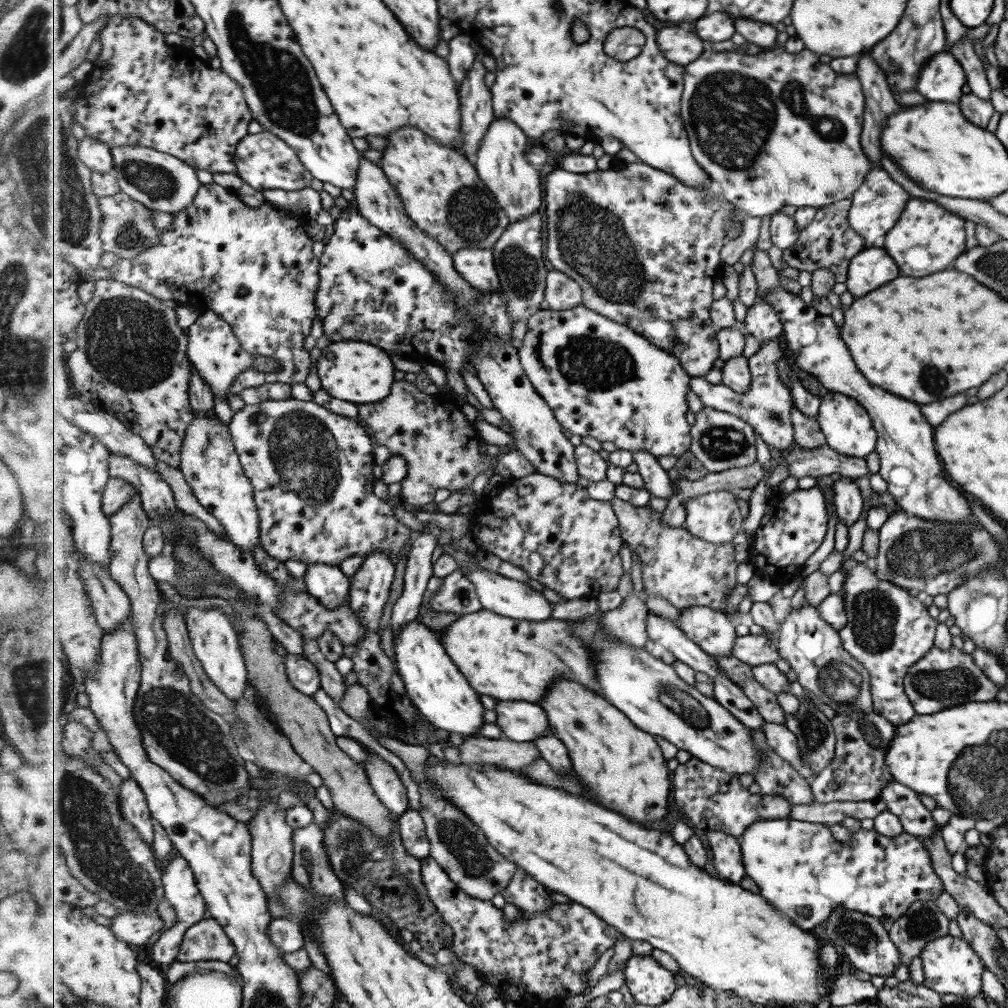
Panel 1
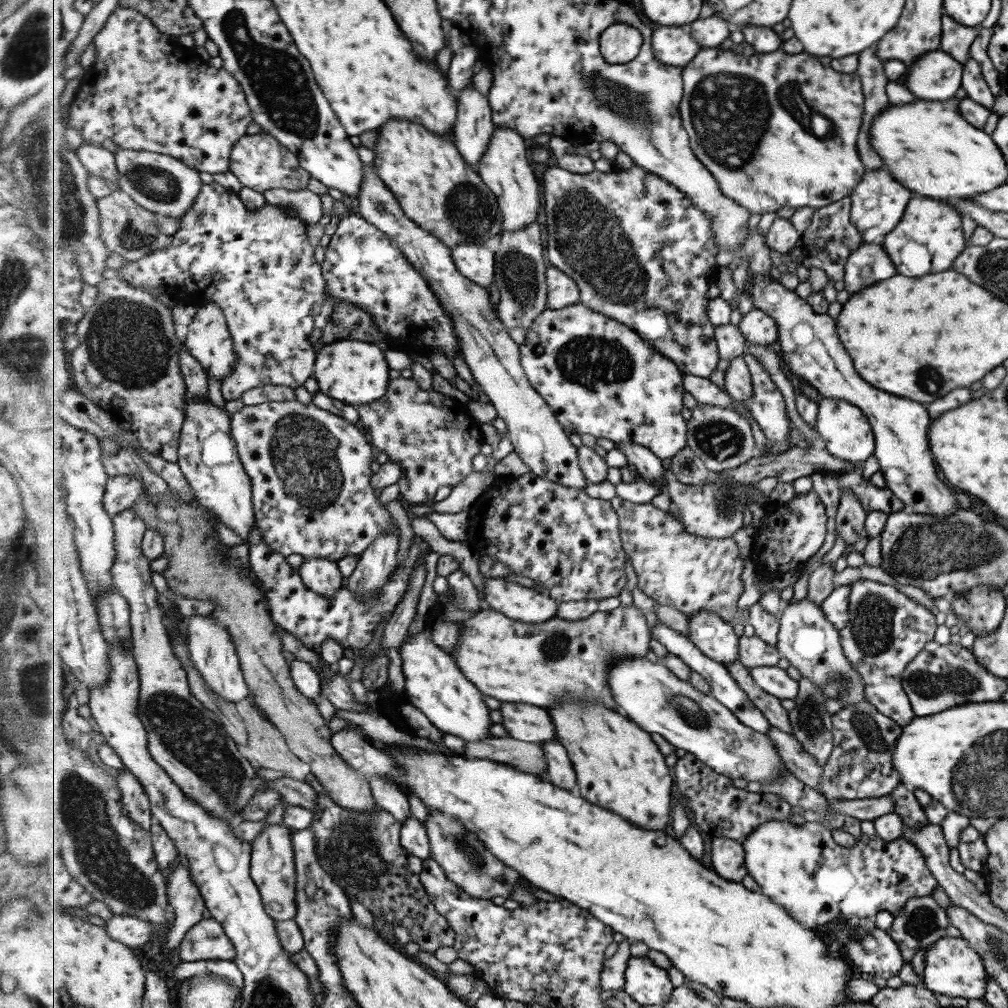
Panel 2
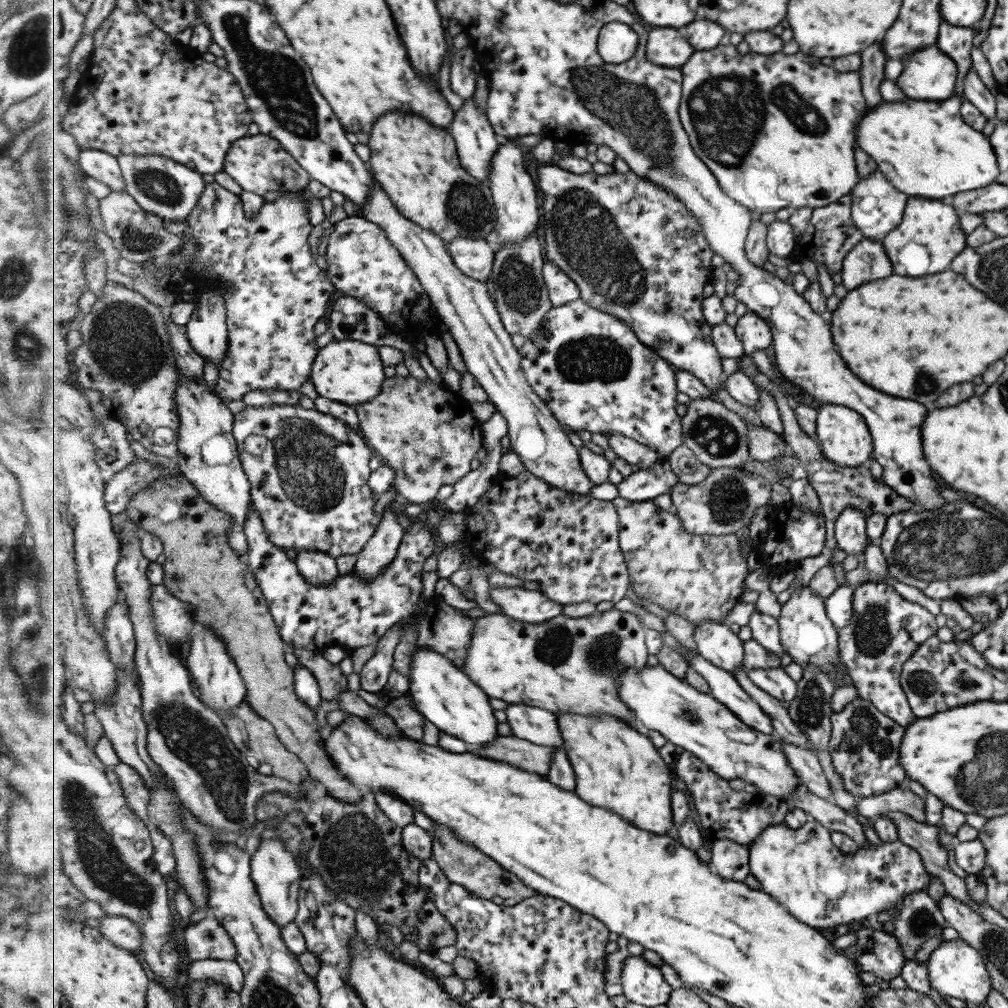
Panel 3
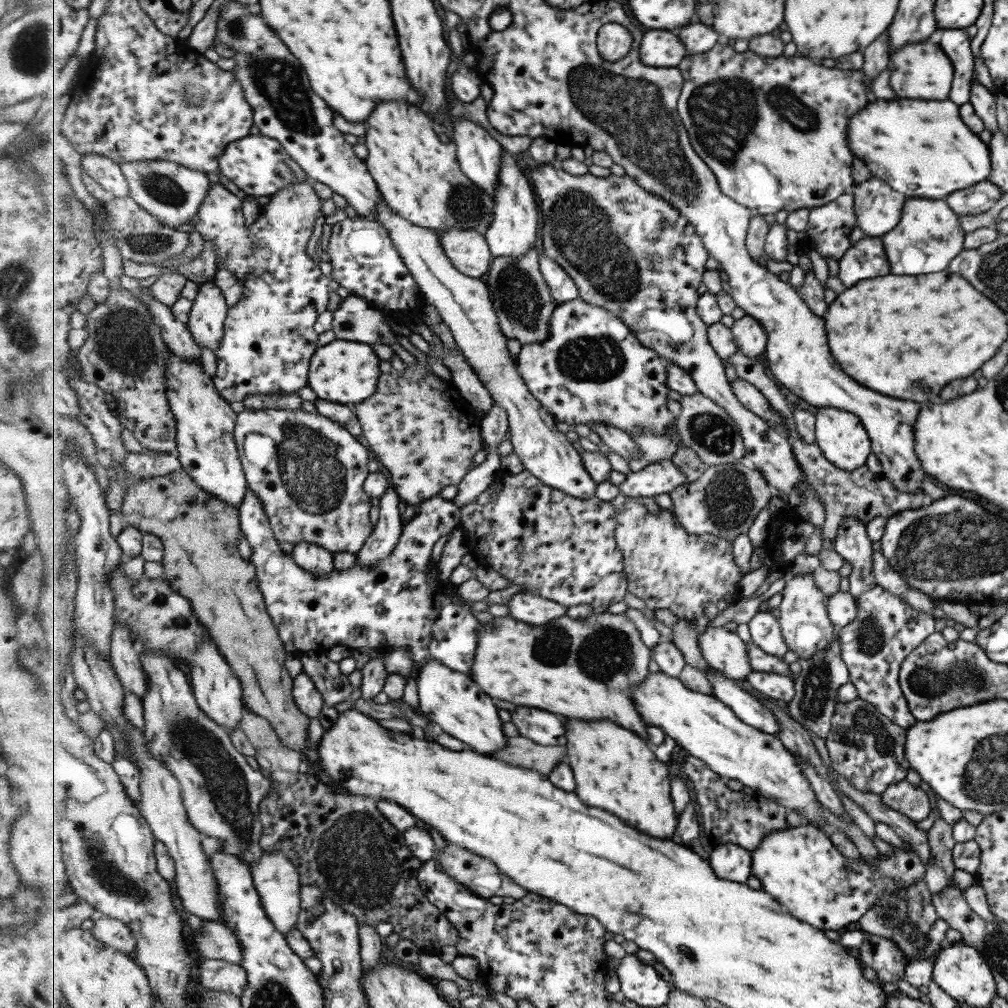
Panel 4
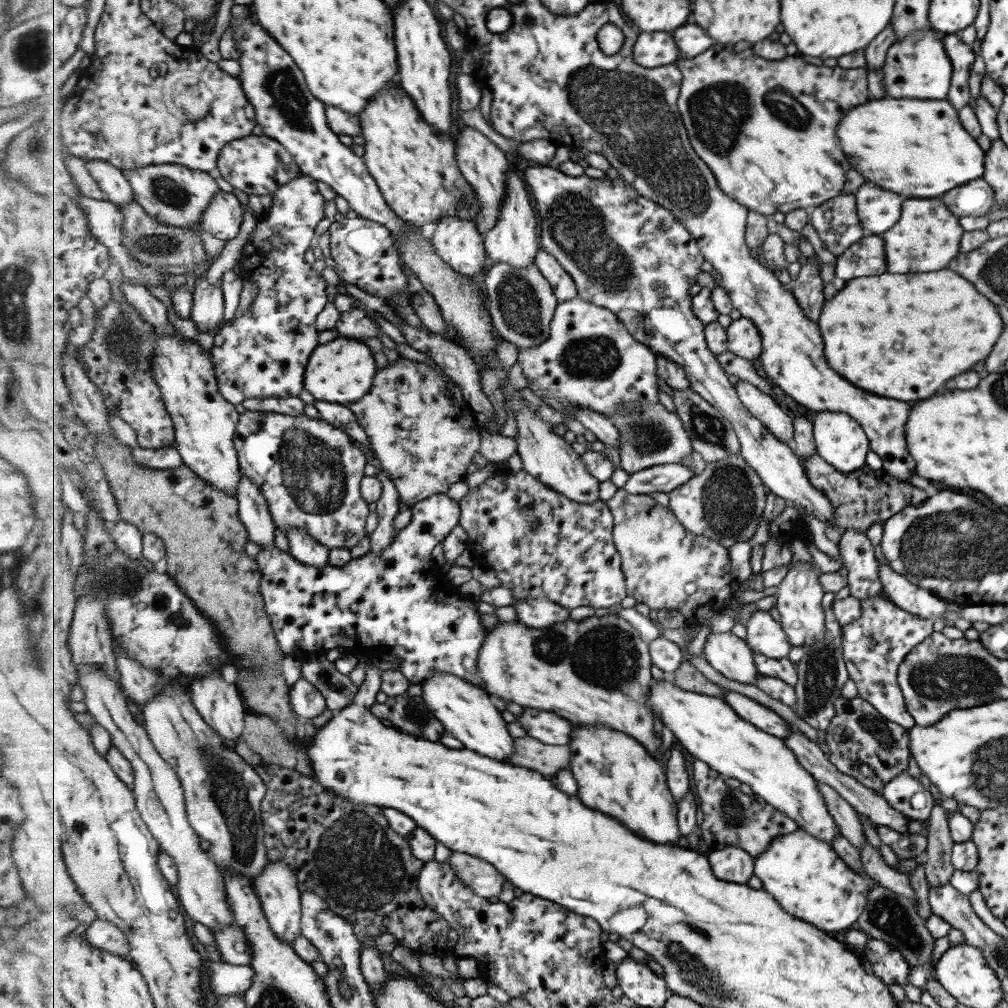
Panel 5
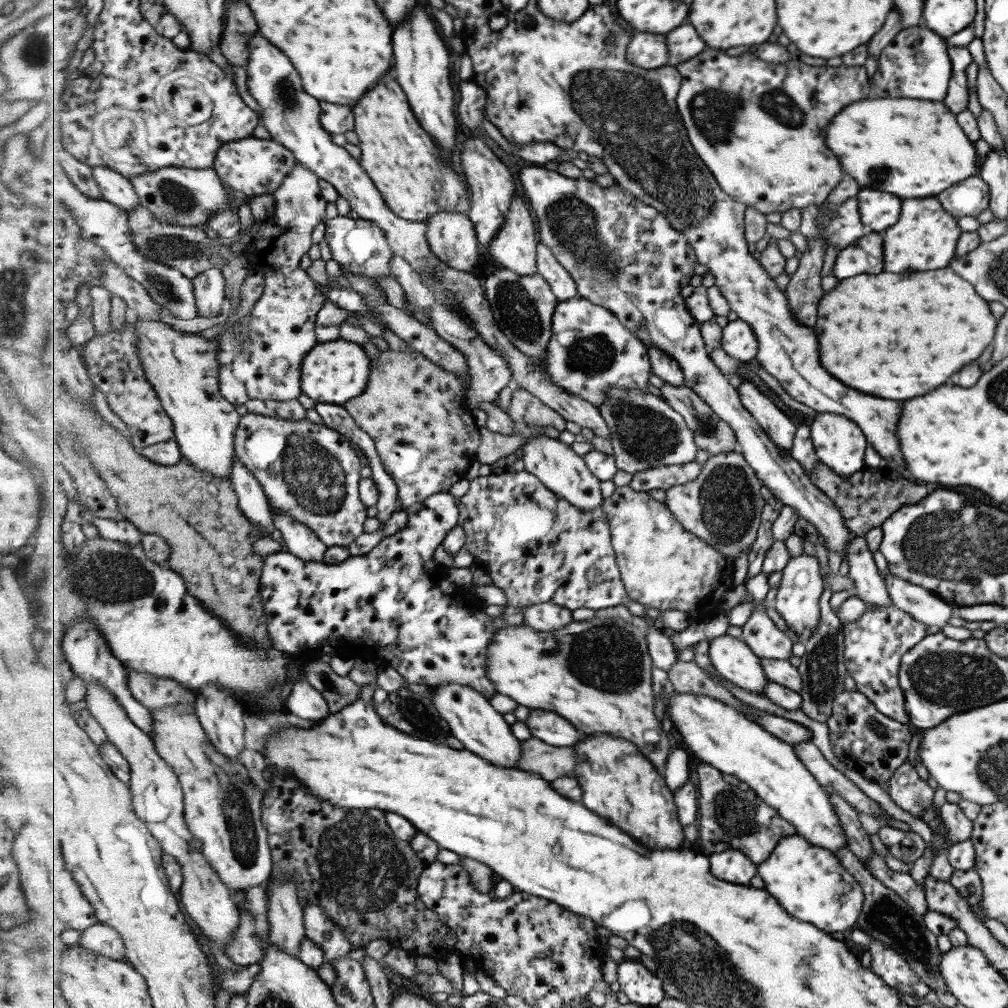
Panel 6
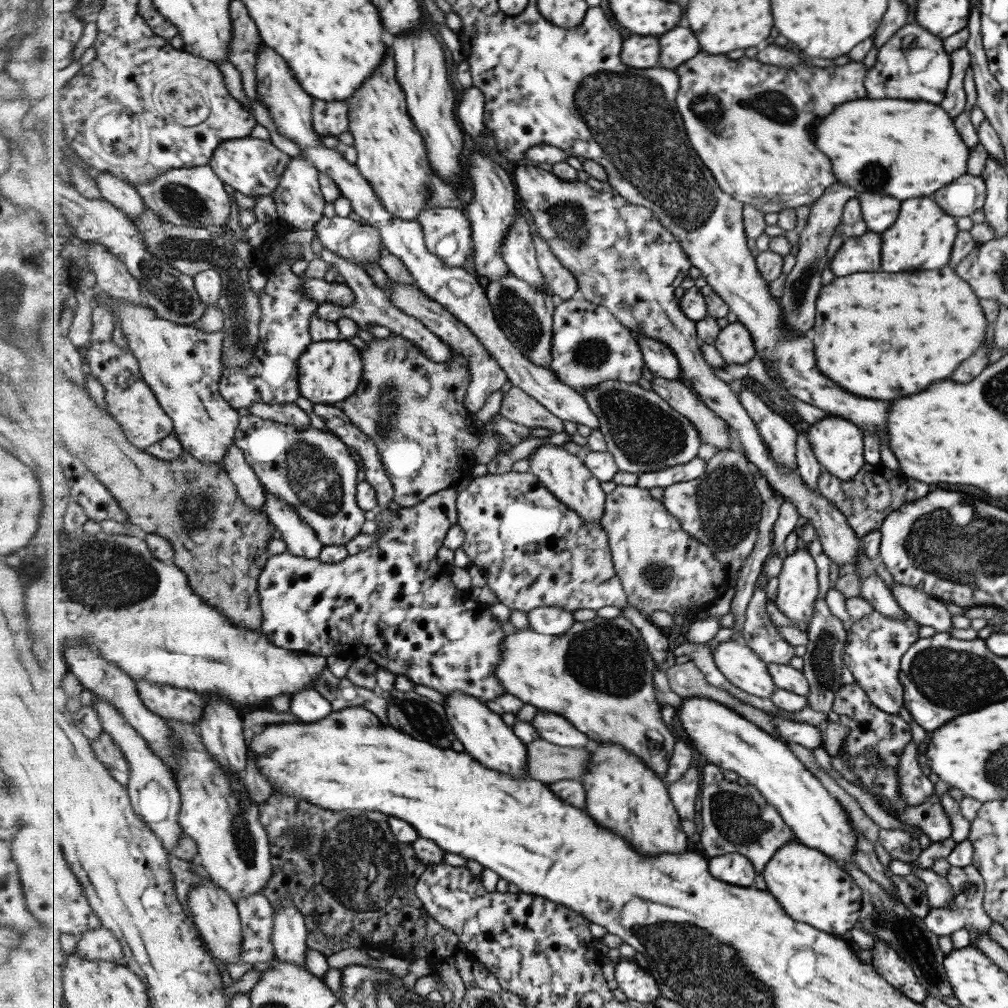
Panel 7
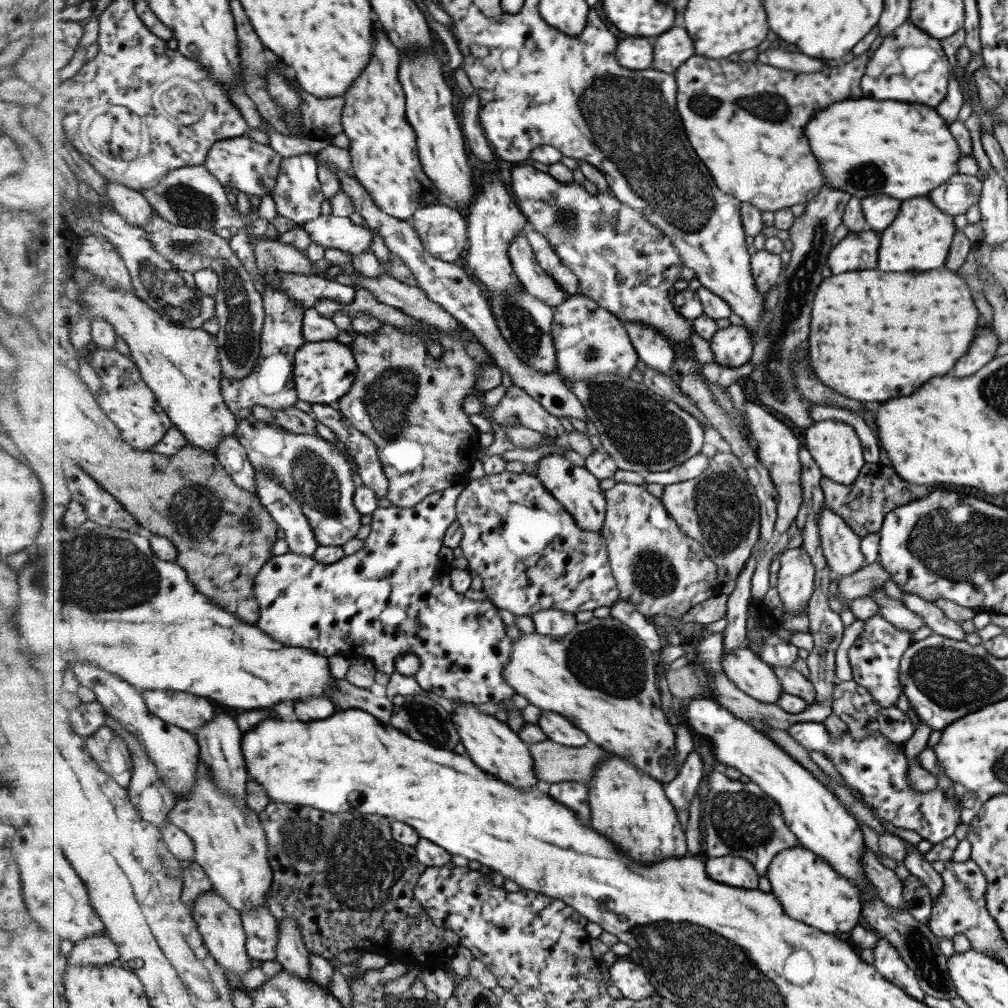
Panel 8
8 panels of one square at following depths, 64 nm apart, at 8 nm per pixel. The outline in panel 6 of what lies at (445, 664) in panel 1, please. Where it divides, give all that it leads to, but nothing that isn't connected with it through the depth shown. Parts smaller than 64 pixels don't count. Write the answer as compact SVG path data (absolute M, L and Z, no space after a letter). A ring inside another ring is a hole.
M448 682L443 686L431 686L430 690L436 707L444 720L450 724L452 736L457 738L465 749L487 759L495 766L518 767L522 760L522 740L514 735L512 724L505 722L503 713L497 712L491 706L485 694L456 682Z

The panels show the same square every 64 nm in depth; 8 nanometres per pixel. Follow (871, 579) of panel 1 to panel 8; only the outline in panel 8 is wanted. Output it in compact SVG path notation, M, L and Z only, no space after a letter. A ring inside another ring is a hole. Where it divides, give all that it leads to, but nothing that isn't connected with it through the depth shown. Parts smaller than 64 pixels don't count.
M876 614L866 621L860 635L848 650L848 663L852 680L862 686L881 705L888 707L896 704L897 696L902 692L898 677L898 664L903 651L912 643L913 632L899 630Z

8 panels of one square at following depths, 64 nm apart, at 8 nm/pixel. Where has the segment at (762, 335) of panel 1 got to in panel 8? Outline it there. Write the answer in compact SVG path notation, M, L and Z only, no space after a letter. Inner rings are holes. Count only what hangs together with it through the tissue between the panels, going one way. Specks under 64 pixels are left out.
M733 325L719 330L709 343L717 364L729 368L739 368L749 363L755 352L754 344L745 326Z

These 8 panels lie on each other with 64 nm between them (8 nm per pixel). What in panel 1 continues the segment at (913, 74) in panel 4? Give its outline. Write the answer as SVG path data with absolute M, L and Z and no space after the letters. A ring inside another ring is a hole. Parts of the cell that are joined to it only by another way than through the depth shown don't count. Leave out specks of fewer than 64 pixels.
M941 51L932 54L919 69L914 90L927 101L958 104L963 84L965 77L961 65L951 53Z

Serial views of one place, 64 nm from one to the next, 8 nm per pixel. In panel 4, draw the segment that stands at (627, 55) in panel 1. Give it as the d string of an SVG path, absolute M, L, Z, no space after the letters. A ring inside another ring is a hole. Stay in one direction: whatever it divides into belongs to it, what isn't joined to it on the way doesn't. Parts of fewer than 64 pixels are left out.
M609 23L598 32L598 49L611 62L627 56L633 43L634 36L622 24Z

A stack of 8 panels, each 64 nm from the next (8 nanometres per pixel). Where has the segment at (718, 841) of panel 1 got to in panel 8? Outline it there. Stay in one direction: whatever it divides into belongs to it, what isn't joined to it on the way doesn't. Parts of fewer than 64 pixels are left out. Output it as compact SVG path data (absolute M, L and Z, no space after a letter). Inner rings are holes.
M739 856L705 858L707 873L716 882L743 889L759 889L759 877L752 862Z

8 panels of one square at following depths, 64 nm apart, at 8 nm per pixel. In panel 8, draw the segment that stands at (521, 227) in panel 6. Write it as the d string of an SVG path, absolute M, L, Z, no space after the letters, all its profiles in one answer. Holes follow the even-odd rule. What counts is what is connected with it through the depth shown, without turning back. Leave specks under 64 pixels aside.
M524 228L510 246L510 257L522 286L541 302L557 307L563 304L570 294L546 271L537 264L537 257Z

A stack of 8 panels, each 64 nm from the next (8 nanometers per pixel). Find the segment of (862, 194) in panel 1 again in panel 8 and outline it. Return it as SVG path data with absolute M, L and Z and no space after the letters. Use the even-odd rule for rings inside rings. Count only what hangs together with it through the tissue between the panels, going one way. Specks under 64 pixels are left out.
M865 196L860 199L860 209L871 230L885 230L899 210L899 202L887 196Z

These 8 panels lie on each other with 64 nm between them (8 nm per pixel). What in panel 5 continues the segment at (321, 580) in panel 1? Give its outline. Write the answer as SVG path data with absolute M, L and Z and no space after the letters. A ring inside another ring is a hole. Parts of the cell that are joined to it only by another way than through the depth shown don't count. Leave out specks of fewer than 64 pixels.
M289 529L286 535L290 542L289 552L299 559L299 562L316 567L331 565L328 559L330 548L309 535L308 530Z

